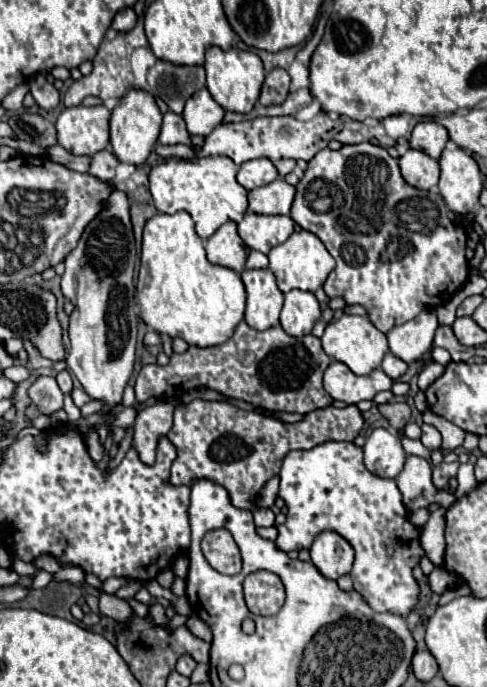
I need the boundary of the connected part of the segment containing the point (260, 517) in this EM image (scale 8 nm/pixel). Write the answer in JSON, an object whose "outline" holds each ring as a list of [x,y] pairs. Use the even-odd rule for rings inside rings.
{"outline":[[[258,508],[252,514],[256,526],[274,526],[274,512],[270,508]]]}

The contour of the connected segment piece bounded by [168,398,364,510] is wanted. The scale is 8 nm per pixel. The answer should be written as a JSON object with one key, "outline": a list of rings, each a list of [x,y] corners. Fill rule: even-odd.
{"outline":[[[196,398],[188,404],[180,404],[174,412],[174,426],[168,432],[168,438],[176,446],[178,458],[172,464],[168,482],[174,486],[184,486],[184,484],[192,486],[192,480],[196,480],[196,478],[216,480],[218,484],[228,488],[228,494],[232,498],[232,504],[236,504],[236,508],[252,510],[256,504],[258,492],[272,476],[276,476],[280,472],[282,460],[290,450],[308,450],[308,448],[314,448],[316,444],[322,444],[328,440],[354,440],[360,434],[362,426],[364,426],[364,416],[358,410],[358,406],[354,406],[354,404],[350,404],[346,408],[334,408],[334,406],[318,408],[318,410],[304,414],[304,418],[300,422],[288,424],[288,422],[280,422],[274,418],[266,418],[258,412],[240,410],[228,402],[208,402],[208,400]]]}

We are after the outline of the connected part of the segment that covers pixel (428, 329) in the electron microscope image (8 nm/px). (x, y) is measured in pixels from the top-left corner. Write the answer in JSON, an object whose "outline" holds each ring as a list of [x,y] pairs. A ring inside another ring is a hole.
{"outline":[[[432,308],[422,310],[416,318],[394,326],[386,332],[390,352],[404,362],[414,362],[424,356],[434,342],[434,332],[438,328],[438,318]]]}

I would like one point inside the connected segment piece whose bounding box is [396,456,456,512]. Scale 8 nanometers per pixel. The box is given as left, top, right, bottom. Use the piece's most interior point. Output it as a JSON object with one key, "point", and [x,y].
{"point":[415,482]}

